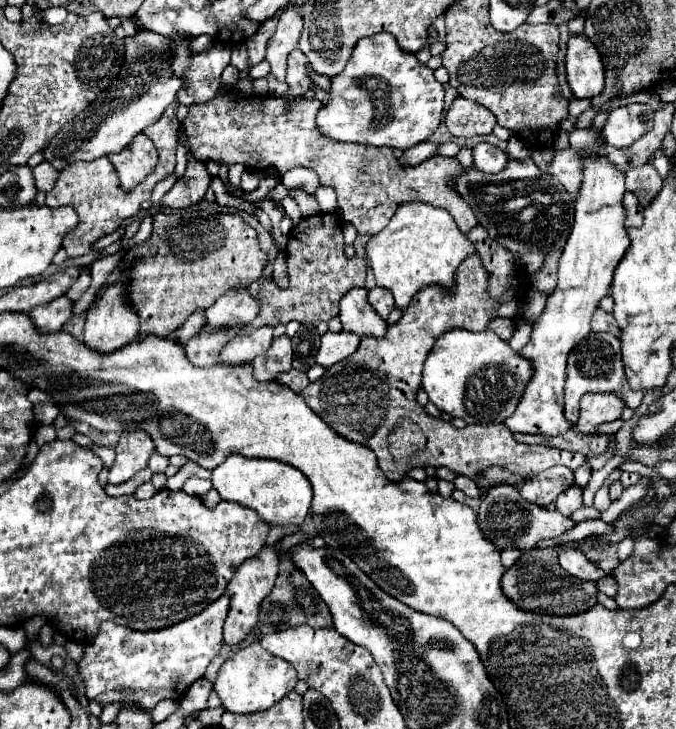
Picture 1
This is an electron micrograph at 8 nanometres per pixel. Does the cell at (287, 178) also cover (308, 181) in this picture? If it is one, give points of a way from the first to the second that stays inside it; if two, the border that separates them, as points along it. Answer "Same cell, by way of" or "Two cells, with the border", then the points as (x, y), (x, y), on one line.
Same cell, by way of (298, 177)

